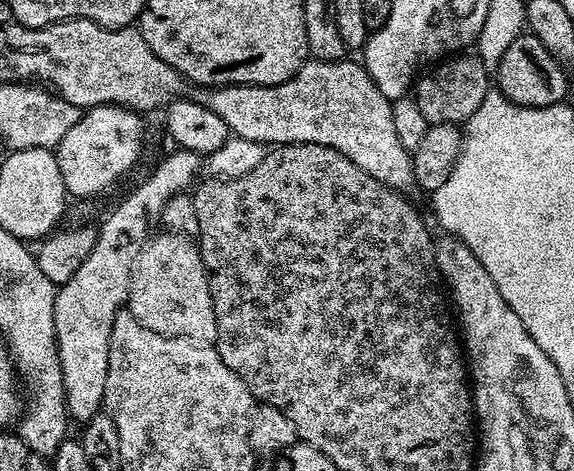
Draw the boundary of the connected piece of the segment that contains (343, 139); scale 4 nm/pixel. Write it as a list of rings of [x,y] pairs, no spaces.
[[[351,58],[342,60],[309,59],[286,82],[281,84],[225,84],[223,88],[196,86],[190,98],[218,114],[226,122],[229,133],[238,138],[250,138],[265,146],[282,144],[317,144],[338,150],[350,162],[357,164],[366,174],[373,176],[388,188],[408,190],[416,183],[412,153],[398,142],[394,131],[392,101],[374,86],[374,78],[364,69],[363,63],[356,64]]]

